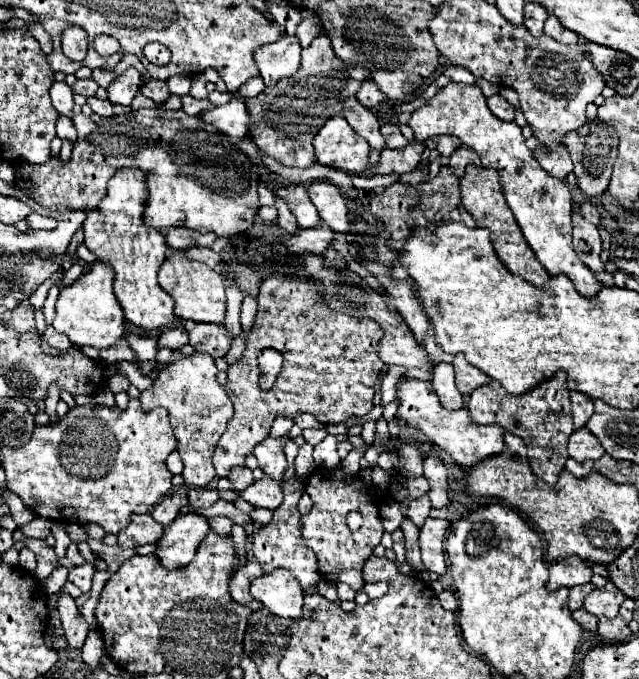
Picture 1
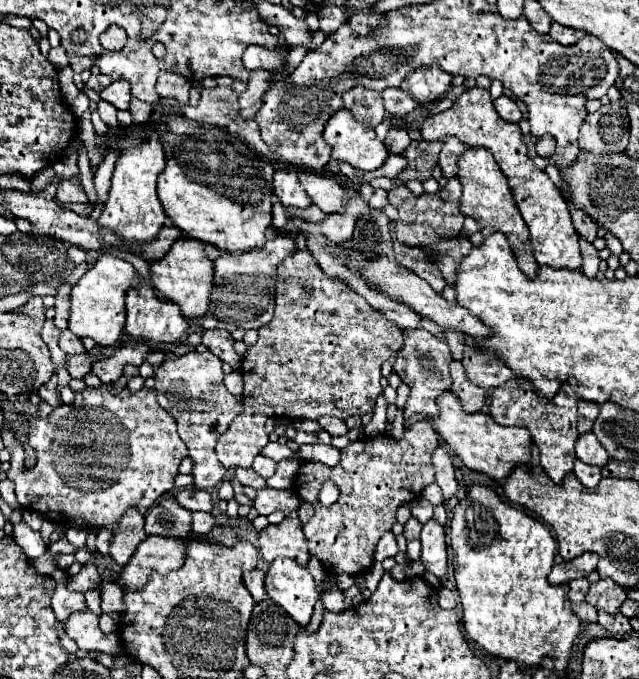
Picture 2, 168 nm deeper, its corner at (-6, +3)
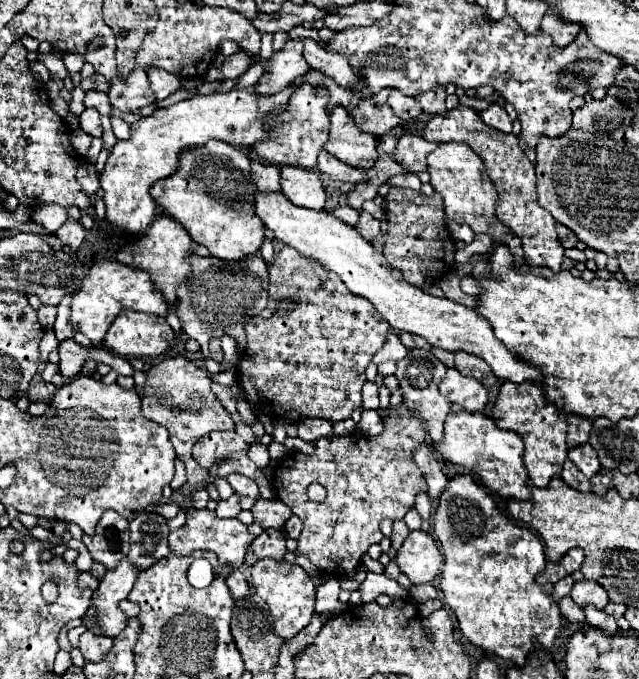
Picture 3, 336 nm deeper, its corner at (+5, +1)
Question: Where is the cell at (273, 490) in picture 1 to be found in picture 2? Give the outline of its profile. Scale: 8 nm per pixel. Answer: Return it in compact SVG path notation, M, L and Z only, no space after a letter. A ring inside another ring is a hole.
M265 486L257 490L253 506L259 510L259 514L267 516L275 510L295 510L301 506L301 502L293 490L273 490Z

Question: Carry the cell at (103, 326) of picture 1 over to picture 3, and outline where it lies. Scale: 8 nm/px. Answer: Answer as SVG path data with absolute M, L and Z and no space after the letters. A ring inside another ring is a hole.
M100 260L90 268L88 278L84 280L82 288L72 296L72 326L74 330L86 334L92 344L102 344L106 330L114 322L114 318L124 310L146 312L166 318L168 312L174 308L168 300L164 300L162 292L154 286L152 278L138 268L114 262L114 260Z

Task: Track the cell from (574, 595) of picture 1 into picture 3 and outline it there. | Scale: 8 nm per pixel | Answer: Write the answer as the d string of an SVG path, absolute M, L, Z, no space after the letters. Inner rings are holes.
M566 576L566 578L558 580L558 582L554 584L554 588L552 588L552 598L554 598L554 602L560 602L564 596L568 596L570 590L572 590L572 584L574 584L572 576Z

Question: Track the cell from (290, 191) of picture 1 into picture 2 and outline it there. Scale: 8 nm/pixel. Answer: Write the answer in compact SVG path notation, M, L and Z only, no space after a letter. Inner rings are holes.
M277 170L275 172L273 192L277 194L277 198L283 206L297 206L297 208L309 208L311 206L311 198L307 196L303 186L299 184L297 172L293 172L293 170L289 170L289 172Z

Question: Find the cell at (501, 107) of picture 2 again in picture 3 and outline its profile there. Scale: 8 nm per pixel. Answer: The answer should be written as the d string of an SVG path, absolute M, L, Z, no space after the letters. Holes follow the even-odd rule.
M492 102L486 110L482 110L480 112L480 118L482 118L482 122L486 124L486 126L490 126L490 128L496 128L496 130L500 130L500 132L512 132L512 120L508 118L508 114L506 114L506 110L500 106L500 104L496 104L496 102Z

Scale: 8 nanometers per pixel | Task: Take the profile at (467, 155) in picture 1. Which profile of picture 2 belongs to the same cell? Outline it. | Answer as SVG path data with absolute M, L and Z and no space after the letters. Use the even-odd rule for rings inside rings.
M445 138L443 140L443 148L439 154L439 166L441 166L445 178L457 174L457 170L459 170L457 160L465 150L467 150L467 146L463 142L459 142L457 138Z

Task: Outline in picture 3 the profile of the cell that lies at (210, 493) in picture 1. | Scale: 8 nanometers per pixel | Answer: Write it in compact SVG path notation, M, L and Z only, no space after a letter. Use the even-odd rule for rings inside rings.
M160 502L160 504L156 504L156 506L152 508L152 512L160 514L160 516L164 516L164 518L174 518L180 510L182 510L182 508L180 508L178 504L174 504L174 502Z

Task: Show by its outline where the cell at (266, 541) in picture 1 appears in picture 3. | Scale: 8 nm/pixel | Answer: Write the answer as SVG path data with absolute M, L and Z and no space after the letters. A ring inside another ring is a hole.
M264 530L250 544L256 558L282 560L286 554L286 536L280 530Z

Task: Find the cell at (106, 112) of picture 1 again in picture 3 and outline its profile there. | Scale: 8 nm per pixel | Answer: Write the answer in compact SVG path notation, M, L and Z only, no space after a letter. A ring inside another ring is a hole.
M86 108L80 116L78 116L78 124L80 128L90 134L90 136L96 136L100 138L102 136L102 126L100 126L100 114L92 108Z

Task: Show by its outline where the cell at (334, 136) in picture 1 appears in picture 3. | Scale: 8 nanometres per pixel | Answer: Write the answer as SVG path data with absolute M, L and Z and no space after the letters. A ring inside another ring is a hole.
M336 106L330 114L330 138L326 142L326 150L330 154L334 154L338 160L354 166L354 168L362 168L368 170L376 158L376 136L362 132L354 118L342 108Z

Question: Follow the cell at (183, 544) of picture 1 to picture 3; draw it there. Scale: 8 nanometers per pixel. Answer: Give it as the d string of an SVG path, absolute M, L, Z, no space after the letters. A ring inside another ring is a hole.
M124 558L118 568L108 570L100 580L98 590L92 594L92 604L96 608L96 624L102 636L116 638L124 630L128 618L118 604L120 600L128 598L138 574L140 570L134 568L128 558Z

